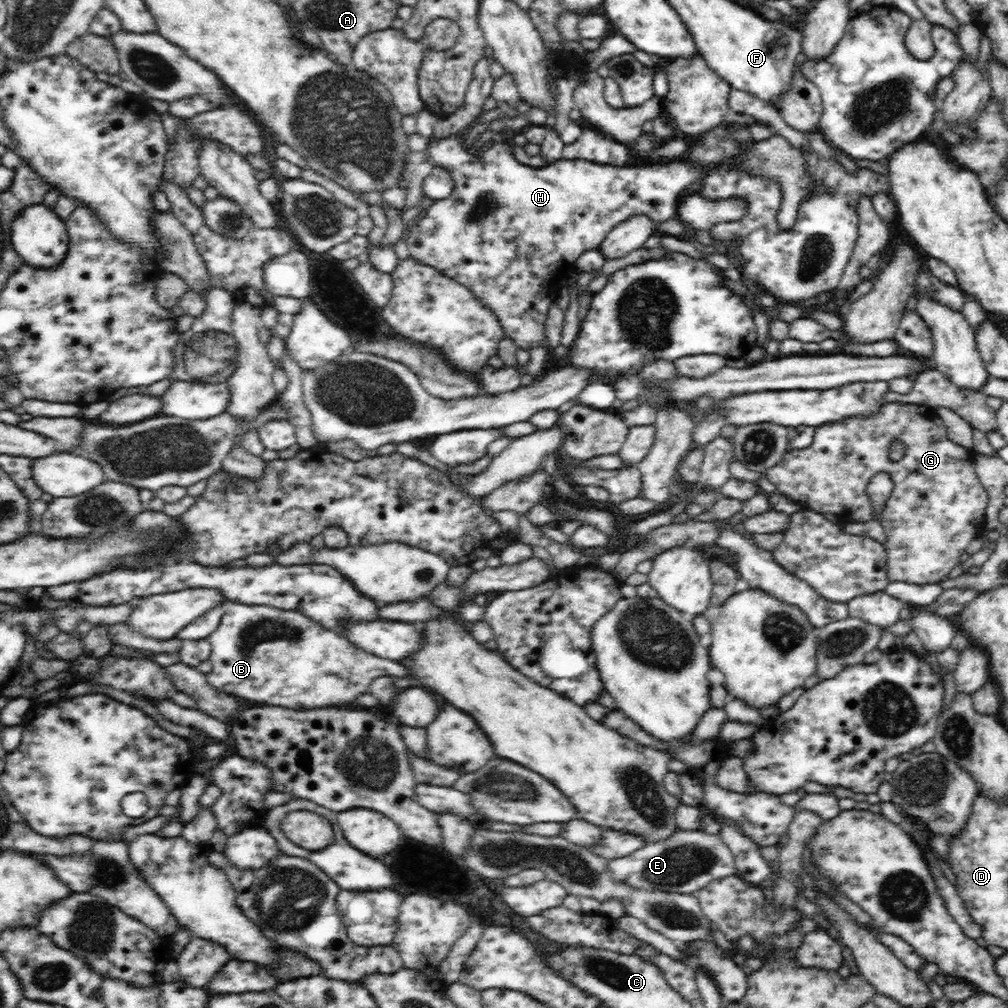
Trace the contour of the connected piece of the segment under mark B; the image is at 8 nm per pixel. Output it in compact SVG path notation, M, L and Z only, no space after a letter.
M226 600L218 628L206 639L211 643L210 670L206 670L206 682L220 692L235 695L246 704L252 701L296 710L319 709L322 706L357 703L356 698L369 692L370 683L381 676L398 677L401 683L407 684L405 666L366 652L347 637L342 637L337 630L321 626L297 610Z

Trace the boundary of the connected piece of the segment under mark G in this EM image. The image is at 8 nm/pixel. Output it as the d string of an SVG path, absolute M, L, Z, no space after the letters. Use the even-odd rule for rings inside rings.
M892 402L892 404L882 406L881 410L878 410L878 413L874 414L874 417L871 418L846 418L845 420L838 420L838 422L828 422L825 425L817 426L814 428L813 442L808 447L788 450L779 464L771 466L764 475L770 483L776 486L778 492L785 495L789 500L796 504L810 506L811 510L816 510L821 514L828 513L836 515L841 522L846 522L847 524L850 522L869 522L874 521L874 518L876 518L884 529L884 533L886 533L887 539L886 542L884 542L884 546L889 556L887 567L889 581L904 581L914 584L938 583L939 580L948 576L952 568L957 566L960 556L968 549L974 537L982 534L986 529L985 514L986 508L988 508L988 494L984 486L980 483L980 479L975 471L974 462L972 462L972 459L968 458L968 453L966 453L966 449L964 449L962 445L954 444L954 441L948 439L948 436L946 436L946 428L942 426L940 418L936 418L936 412L934 412L932 408L922 408L920 414L912 414L912 404ZM896 440L902 440L902 444L904 444L904 448L906 448L902 460L898 460L898 462L890 460L890 444L896 442ZM878 472L886 472L886 474L890 475L894 483L894 489L884 508L876 514L876 512L874 512L874 506L869 496L866 494L866 486Z

